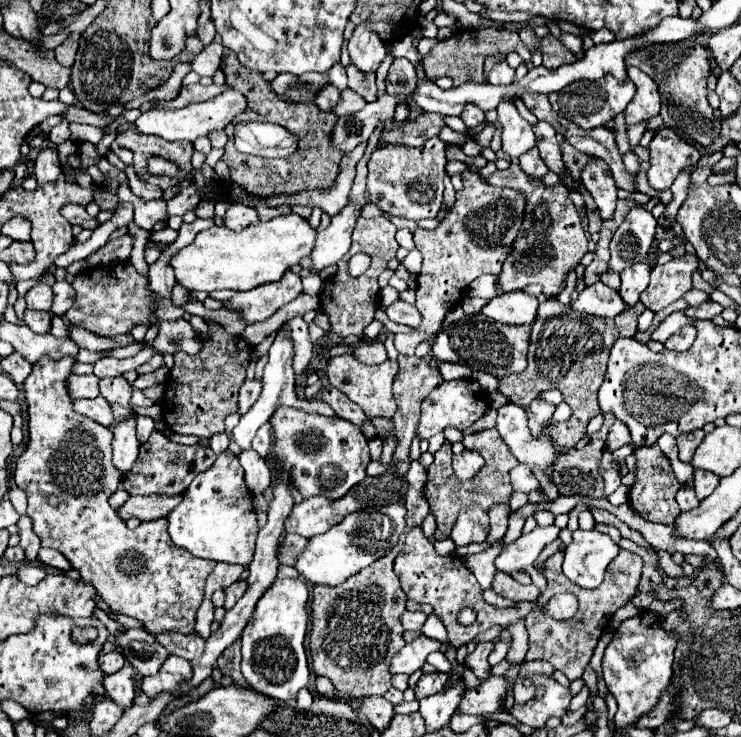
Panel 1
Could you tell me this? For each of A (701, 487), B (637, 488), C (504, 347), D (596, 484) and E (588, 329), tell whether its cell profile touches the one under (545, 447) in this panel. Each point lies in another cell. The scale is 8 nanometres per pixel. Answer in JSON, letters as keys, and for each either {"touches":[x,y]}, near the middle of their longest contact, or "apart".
{"A":"apart","B":"apart","C":"apart","D":{"touches":[553,462]},"E":{"touches":[551,441]}}

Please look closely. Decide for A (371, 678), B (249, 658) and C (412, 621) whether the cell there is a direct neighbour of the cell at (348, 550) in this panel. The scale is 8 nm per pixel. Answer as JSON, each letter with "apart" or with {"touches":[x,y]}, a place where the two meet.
{"A":{"touches":[328,586]},"B":{"touches":[305,581]},"C":"apart"}

